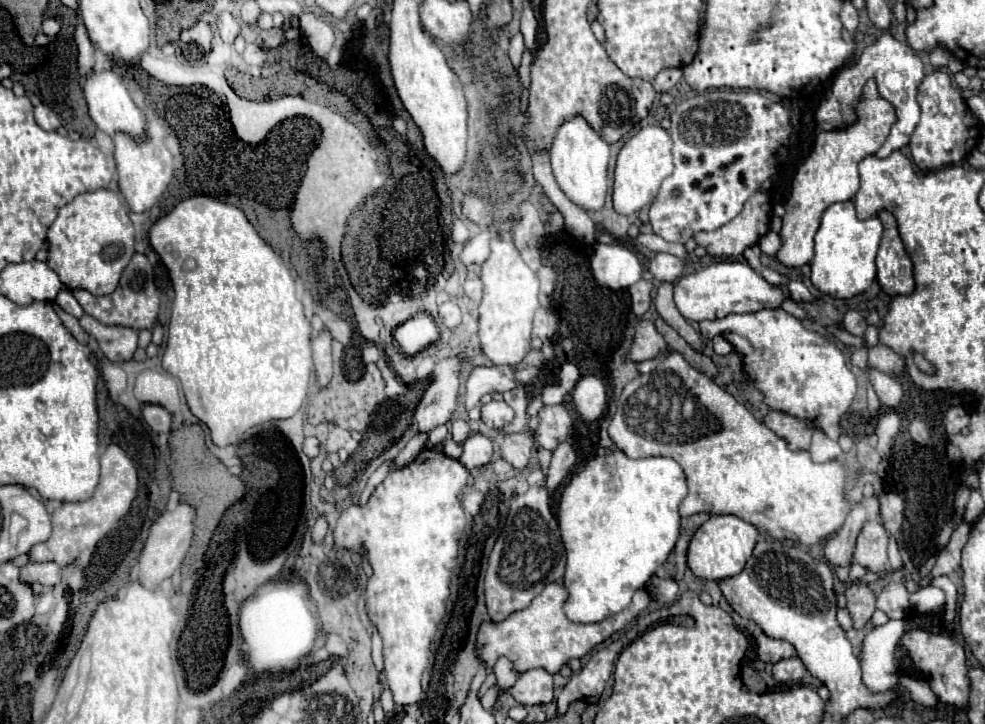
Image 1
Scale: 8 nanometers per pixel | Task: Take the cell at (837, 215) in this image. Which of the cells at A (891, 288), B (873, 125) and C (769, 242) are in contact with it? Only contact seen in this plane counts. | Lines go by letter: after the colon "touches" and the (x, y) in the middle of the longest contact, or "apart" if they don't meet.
A: touches (879, 246)
B: touches (819, 226)
C: apart

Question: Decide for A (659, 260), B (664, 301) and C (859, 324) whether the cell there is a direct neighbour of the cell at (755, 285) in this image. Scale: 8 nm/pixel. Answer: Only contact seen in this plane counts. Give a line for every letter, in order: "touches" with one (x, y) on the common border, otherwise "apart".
A: touches (679, 276)
B: touches (677, 307)
C: apart

